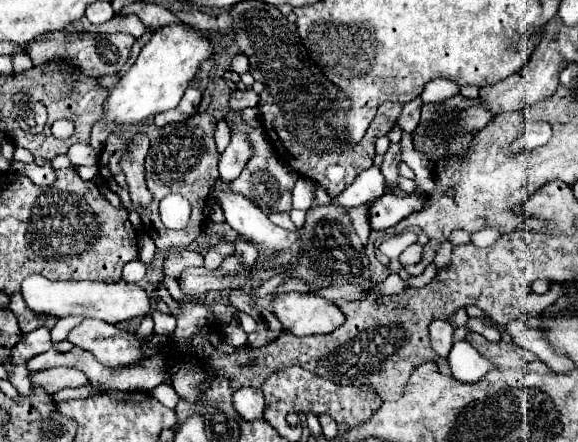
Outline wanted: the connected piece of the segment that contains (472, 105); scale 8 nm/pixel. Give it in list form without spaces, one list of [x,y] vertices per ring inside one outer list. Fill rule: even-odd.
[[[461,94],[441,100],[437,104],[423,104],[421,124],[413,132],[413,146],[421,154],[425,154],[433,164],[443,162],[447,158],[467,158],[467,150],[479,130],[483,130],[495,116],[481,102],[481,98],[465,98]]]

